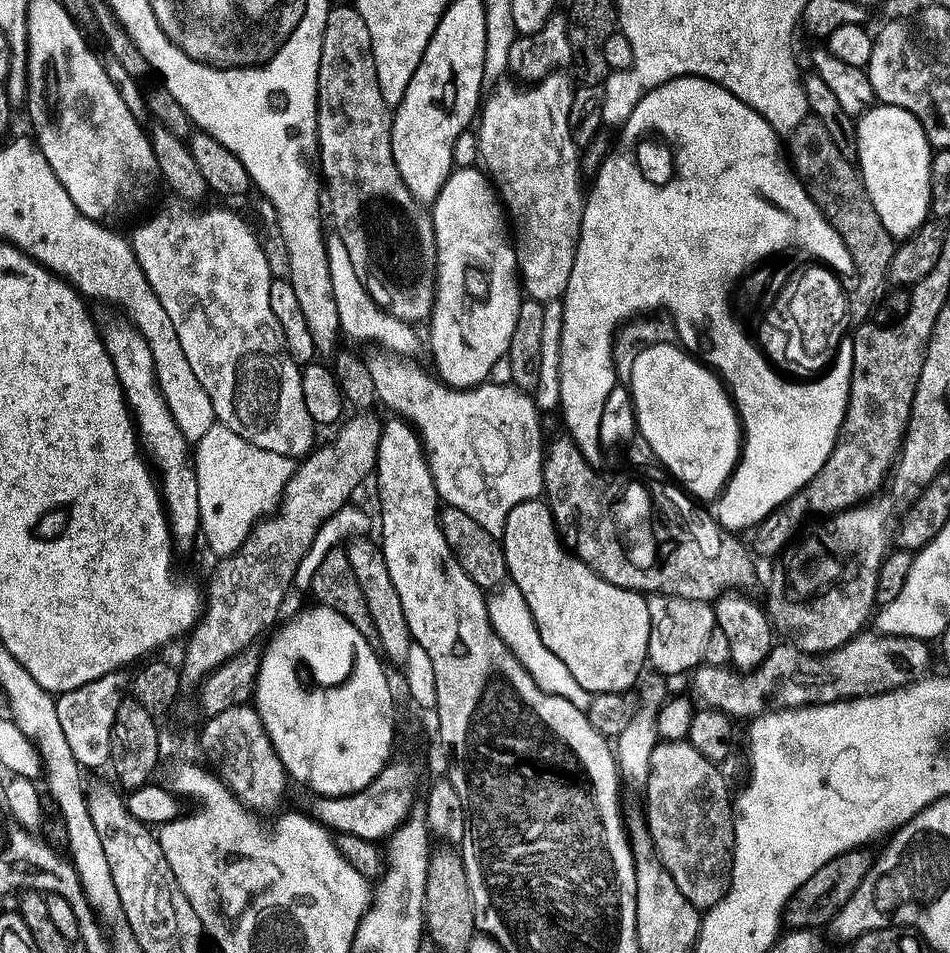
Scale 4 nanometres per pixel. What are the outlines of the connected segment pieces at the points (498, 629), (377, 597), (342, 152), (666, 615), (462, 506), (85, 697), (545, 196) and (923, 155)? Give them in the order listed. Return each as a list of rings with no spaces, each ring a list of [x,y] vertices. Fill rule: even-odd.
[[[505,585],[489,597],[488,613],[495,632],[506,642],[507,648],[522,662],[523,668],[534,678],[544,693],[548,696],[565,698],[578,709],[584,711],[590,709],[593,693],[580,686],[566,664],[556,654],[552,654],[549,647],[542,642],[541,632],[537,628],[537,623],[534,622],[529,606],[522,597],[522,592],[515,585]]]
[[[368,540],[351,544],[349,543],[346,548],[348,564],[354,571],[355,580],[362,588],[362,594],[370,609],[370,616],[374,619],[374,626],[378,629],[381,653],[390,664],[392,662],[398,668],[404,668],[414,641],[410,634],[409,623],[406,622],[402,600],[397,594],[393,579],[390,578],[383,547],[379,543],[374,544]]]
[[[333,7],[327,18],[324,57],[320,63],[318,164],[326,185],[326,204],[328,200],[332,207],[335,235],[349,252],[354,271],[370,298],[394,318],[420,326],[423,320],[424,323],[431,321],[436,305],[436,231],[431,215],[414,198],[414,194],[410,194],[406,182],[402,182],[402,174],[398,174],[398,162],[394,162],[392,145],[393,119],[380,88],[367,20],[355,7]]]
[[[649,595],[650,646],[648,664],[665,678],[680,676],[683,672],[692,674],[704,664],[706,642],[718,627],[716,609],[711,603],[688,601],[686,598]]]
[[[392,350],[376,352],[367,357],[379,403],[394,410],[395,415],[416,427],[424,443],[428,464],[439,490],[441,501],[451,508],[469,514],[487,533],[501,539],[506,522],[514,507],[522,502],[541,499],[544,491],[544,461],[546,440],[542,434],[542,419],[535,399],[516,386],[486,382],[473,389],[453,389],[418,366],[406,364],[399,353]]]
[[[127,671],[106,674],[106,678],[98,678],[98,682],[90,682],[73,692],[63,693],[56,700],[58,719],[62,722],[62,731],[66,734],[66,742],[70,744],[70,750],[74,752],[74,758],[80,763],[81,769],[100,768],[109,763],[111,758],[111,731],[114,730],[114,718],[118,718],[118,706],[126,698],[130,688],[130,676]]]
[[[564,70],[553,72],[531,86],[504,83],[497,83],[493,87],[497,88],[493,90],[492,97],[490,92],[483,101],[478,116],[479,159],[510,217],[510,231],[516,246],[516,267],[523,291],[531,299],[545,305],[564,297],[570,286],[570,274],[574,274],[584,221],[586,184],[580,181],[582,152],[570,134],[570,110],[574,106],[577,85]]]
[[[873,106],[859,117],[856,126],[855,155],[860,156],[859,174],[864,180],[865,190],[868,191],[869,200],[874,204],[878,217],[895,241],[907,241],[929,222],[932,210],[931,166],[934,149],[927,138],[926,130],[923,129],[922,122],[904,109]]]

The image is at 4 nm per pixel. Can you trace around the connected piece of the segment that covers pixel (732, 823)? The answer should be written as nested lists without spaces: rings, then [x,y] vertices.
[[[687,739],[657,743],[650,758],[650,778],[646,795],[648,795],[648,812],[646,823],[648,832],[656,847],[662,866],[678,882],[678,890],[686,894],[686,902],[695,908],[707,910],[718,906],[728,897],[732,885],[732,858],[736,855],[736,818],[734,811],[734,792],[728,789],[728,780],[714,762],[710,762]]]

